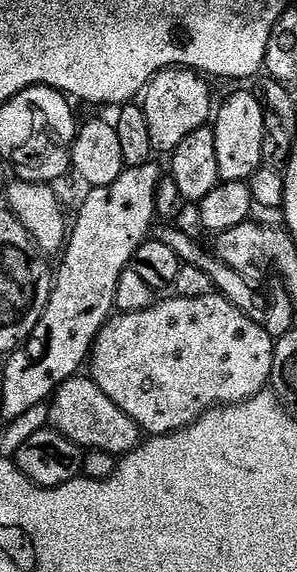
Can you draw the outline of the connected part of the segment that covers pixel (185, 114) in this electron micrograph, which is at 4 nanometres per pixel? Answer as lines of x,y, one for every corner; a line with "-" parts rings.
167,67
165,71
157,73
142,92
142,106
146,115
146,126
150,129
150,141
157,152
171,153
194,129
205,126
213,118
214,102
208,92
209,80
205,76
182,67

